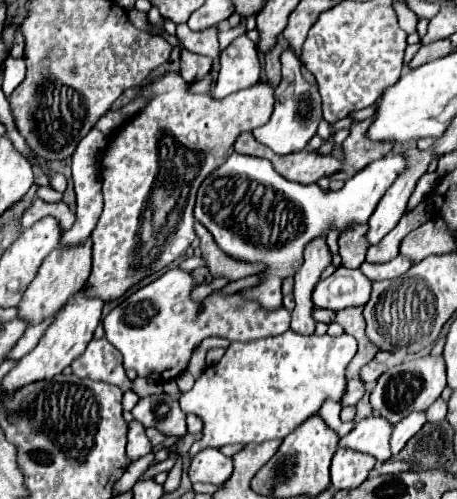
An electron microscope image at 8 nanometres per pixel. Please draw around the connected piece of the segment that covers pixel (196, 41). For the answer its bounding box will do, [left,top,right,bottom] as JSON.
[177,24,219,60]

